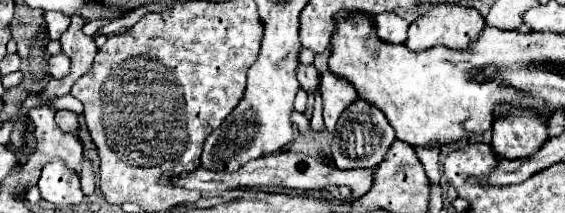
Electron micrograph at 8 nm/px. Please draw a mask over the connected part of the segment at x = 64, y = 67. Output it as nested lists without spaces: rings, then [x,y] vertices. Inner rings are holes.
[[[59,53],[59,55],[49,57],[47,63],[49,63],[49,75],[53,79],[63,79],[71,71],[71,61],[69,61],[69,57],[65,53]]]

